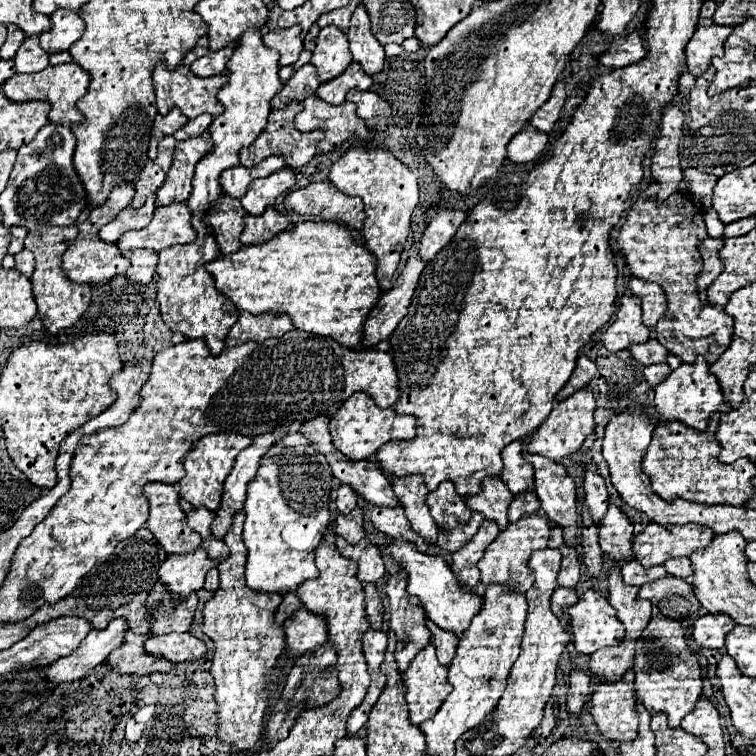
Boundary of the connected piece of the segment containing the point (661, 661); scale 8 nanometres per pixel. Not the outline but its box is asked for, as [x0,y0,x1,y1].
[635,607,701,727]

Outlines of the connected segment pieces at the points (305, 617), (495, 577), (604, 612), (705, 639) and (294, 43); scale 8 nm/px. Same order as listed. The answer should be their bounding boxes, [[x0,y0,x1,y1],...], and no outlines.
[[285,607,327,657],[479,515,549,593],[563,591,625,655],[693,615,737,649],[263,25,303,65]]

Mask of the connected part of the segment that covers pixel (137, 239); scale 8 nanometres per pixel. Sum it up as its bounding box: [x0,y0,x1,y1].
[117,203,197,253]

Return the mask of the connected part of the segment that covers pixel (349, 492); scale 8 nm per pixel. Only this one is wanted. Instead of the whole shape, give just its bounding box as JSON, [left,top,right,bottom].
[337,485,359,515]

